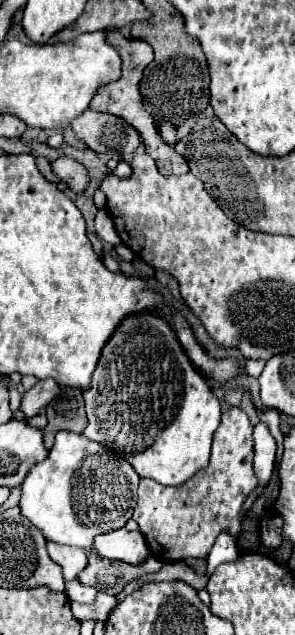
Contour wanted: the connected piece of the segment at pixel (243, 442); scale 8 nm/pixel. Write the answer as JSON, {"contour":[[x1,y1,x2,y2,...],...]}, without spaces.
{"contour":[[228,409,222,413,220,427,214,433,212,455,206,469,190,477,184,485,160,485,154,479,140,479,138,503,132,519,138,523,146,537,150,553,160,561,184,561,188,557,206,559,216,537,226,531,236,541,242,531,242,519,246,515,244,501,256,487,256,475,252,467,254,439,252,423,242,409]]}

